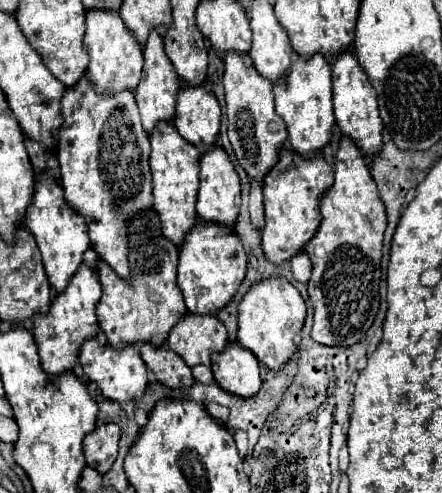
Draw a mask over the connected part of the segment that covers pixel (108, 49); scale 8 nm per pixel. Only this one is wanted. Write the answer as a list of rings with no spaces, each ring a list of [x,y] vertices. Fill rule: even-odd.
[[[90,10],[86,14],[86,36],[84,46],[90,54],[86,76],[94,84],[94,90],[100,94],[118,94],[120,90],[134,92],[140,74],[142,74],[142,48],[130,34],[130,30],[124,26],[122,18],[118,14],[112,14],[110,10]]]

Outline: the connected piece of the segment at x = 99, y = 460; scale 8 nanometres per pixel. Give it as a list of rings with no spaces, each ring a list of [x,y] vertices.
[[[98,424],[88,438],[84,438],[84,456],[90,468],[100,474],[106,474],[118,454],[118,440],[120,440],[120,426],[116,424]]]

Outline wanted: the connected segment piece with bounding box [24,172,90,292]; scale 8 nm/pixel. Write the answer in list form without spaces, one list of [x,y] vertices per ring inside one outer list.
[[[44,172],[36,180],[36,192],[34,192],[34,202],[30,204],[26,212],[24,226],[32,232],[40,254],[44,262],[46,276],[56,292],[66,290],[72,274],[76,274],[78,266],[82,264],[84,252],[90,248],[90,238],[88,238],[88,226],[80,214],[76,214],[66,202],[64,202],[64,192],[62,186],[50,176],[50,172]]]

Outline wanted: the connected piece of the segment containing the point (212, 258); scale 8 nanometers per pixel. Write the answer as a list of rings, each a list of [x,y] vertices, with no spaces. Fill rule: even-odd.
[[[198,220],[198,224],[186,236],[184,246],[180,248],[178,262],[178,286],[184,294],[188,310],[198,316],[214,316],[218,310],[228,306],[244,282],[246,264],[246,252],[234,232],[228,232],[218,224]]]

